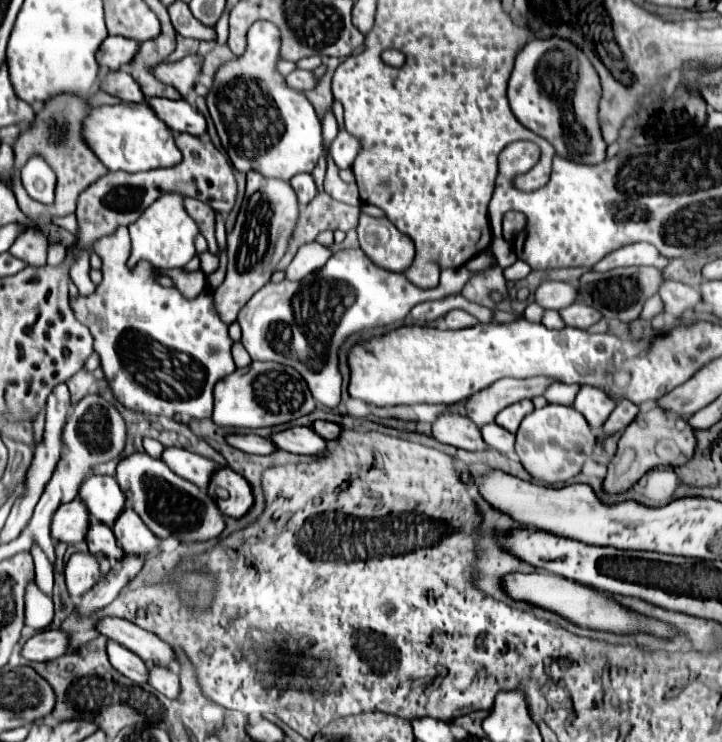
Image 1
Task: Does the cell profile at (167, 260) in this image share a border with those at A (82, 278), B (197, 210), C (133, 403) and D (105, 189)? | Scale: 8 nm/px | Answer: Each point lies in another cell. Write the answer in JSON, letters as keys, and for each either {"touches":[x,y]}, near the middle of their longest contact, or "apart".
{"A":"apart","B":{"touches":[190,216]},"C":{"touches":[130,253]},"D":{"touches":[154,201]}}

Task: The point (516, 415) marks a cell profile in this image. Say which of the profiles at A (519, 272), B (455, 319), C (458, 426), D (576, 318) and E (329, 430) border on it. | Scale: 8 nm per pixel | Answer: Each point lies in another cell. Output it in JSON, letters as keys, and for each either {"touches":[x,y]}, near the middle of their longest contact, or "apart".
{"A":"apart","B":"apart","C":"apart","D":"apart","E":"apart"}

